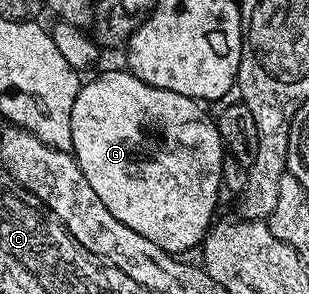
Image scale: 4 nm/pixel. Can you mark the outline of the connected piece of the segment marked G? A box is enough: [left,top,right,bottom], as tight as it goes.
[71,69,223,256]

